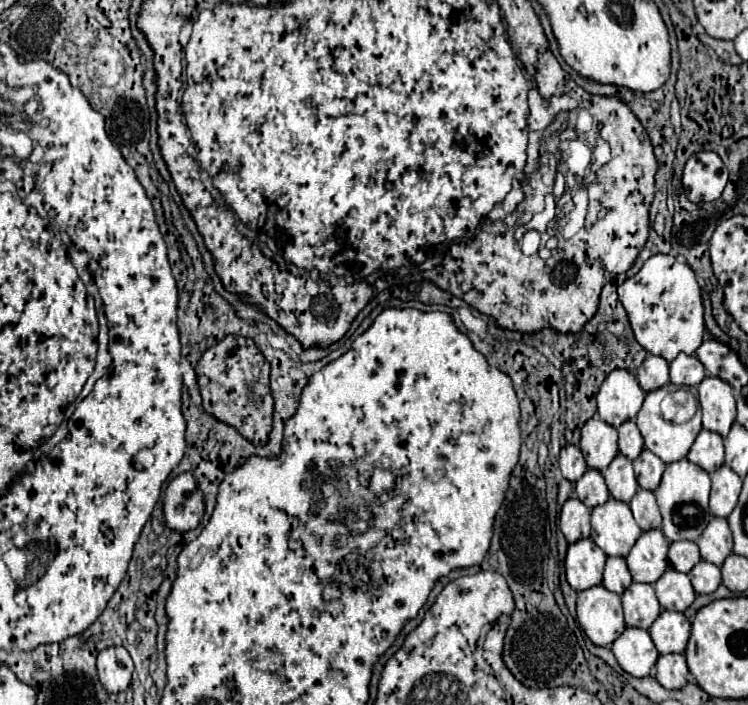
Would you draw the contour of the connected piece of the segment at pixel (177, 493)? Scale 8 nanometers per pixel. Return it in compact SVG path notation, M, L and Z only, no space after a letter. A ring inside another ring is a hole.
M182 473L166 489L164 519L172 531L186 533L198 527L204 515L204 495L192 473Z

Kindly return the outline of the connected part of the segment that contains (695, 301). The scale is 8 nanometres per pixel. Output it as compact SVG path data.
M652 255L634 277L618 285L618 297L628 313L636 341L648 353L664 357L668 363L672 363L678 353L694 355L704 343L706 327L702 317L704 305L700 285L692 267L684 261L678 261L674 255Z

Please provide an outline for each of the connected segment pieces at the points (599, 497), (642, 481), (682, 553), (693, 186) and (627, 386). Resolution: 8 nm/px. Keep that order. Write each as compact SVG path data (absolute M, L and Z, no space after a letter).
M588 469L584 477L576 481L576 497L590 509L604 505L610 497L602 473L596 473L594 469Z
M644 449L640 457L634 461L634 473L636 473L638 485L646 491L654 491L660 485L660 477L664 469L666 465L654 453L648 453L648 449Z
M676 541L668 549L670 565L680 573L690 573L700 563L698 545L694 541Z
M700 151L688 159L682 175L682 185L686 189L686 197L692 203L718 199L726 183L728 169L714 151Z
M612 371L598 391L598 417L612 427L636 419L646 393L630 371Z

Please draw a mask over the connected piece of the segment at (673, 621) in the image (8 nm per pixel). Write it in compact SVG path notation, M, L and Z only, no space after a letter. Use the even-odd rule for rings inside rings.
M662 611L648 633L660 655L684 653L690 639L690 621L682 613Z

